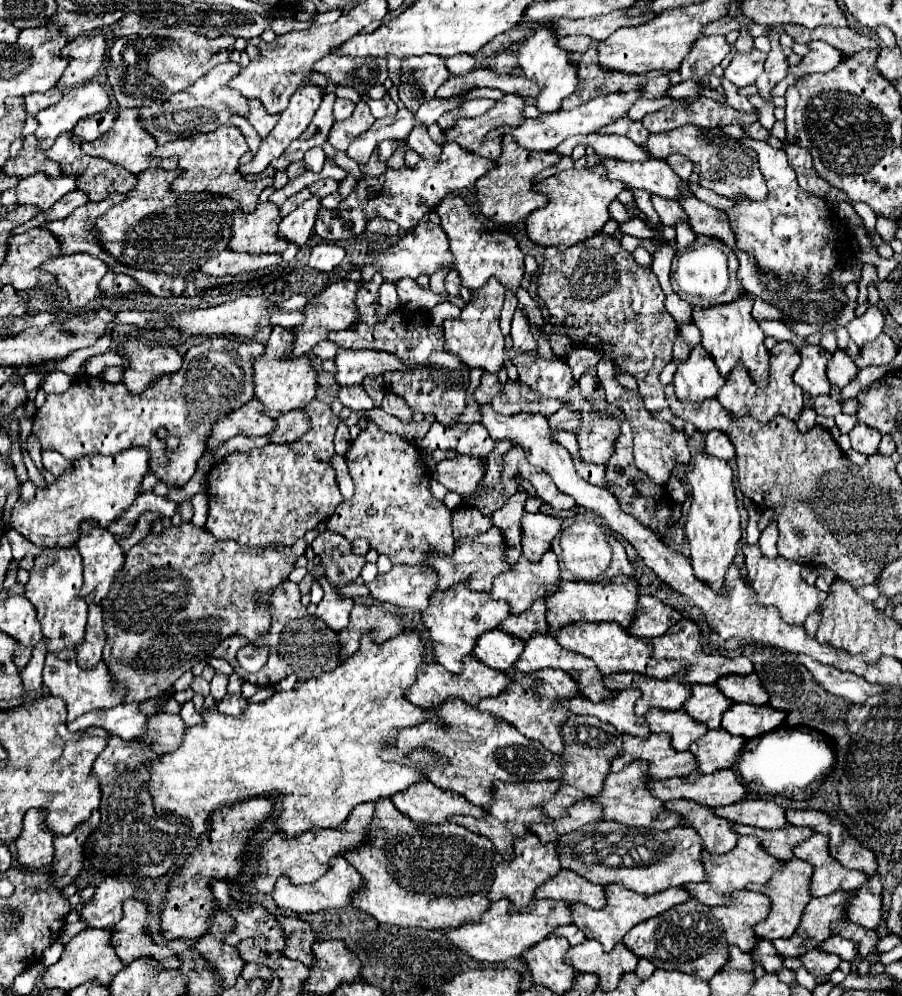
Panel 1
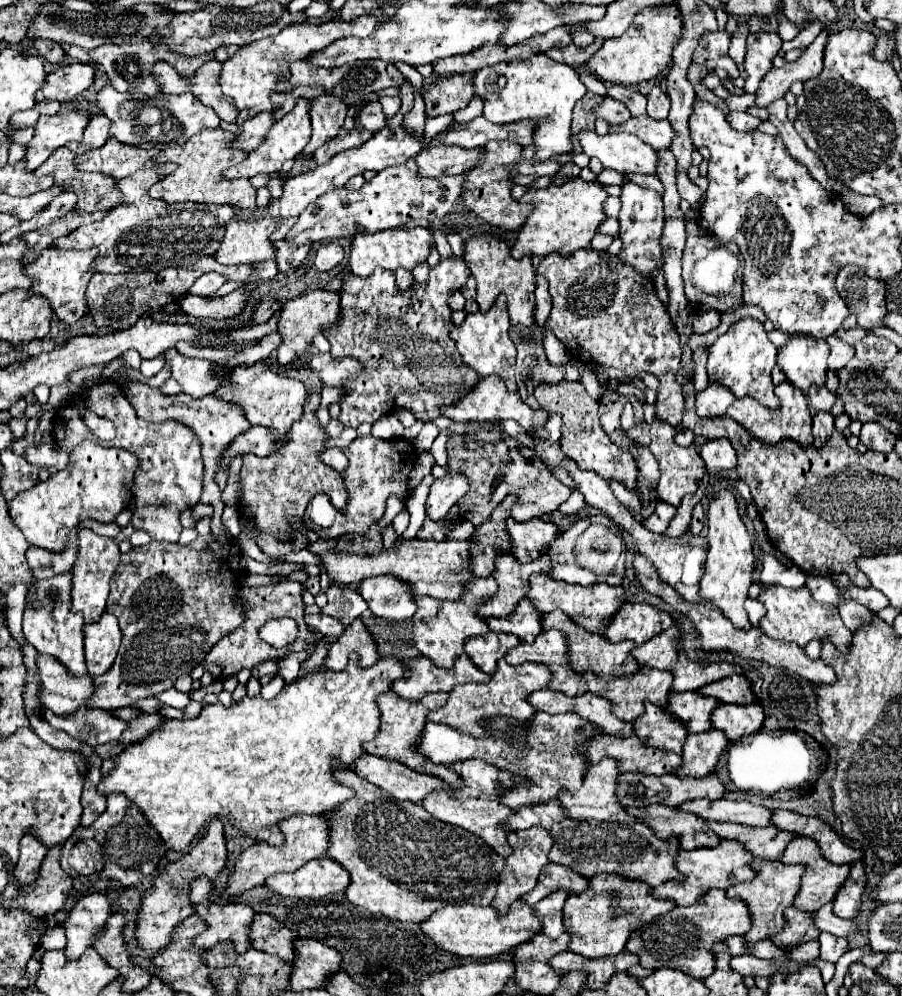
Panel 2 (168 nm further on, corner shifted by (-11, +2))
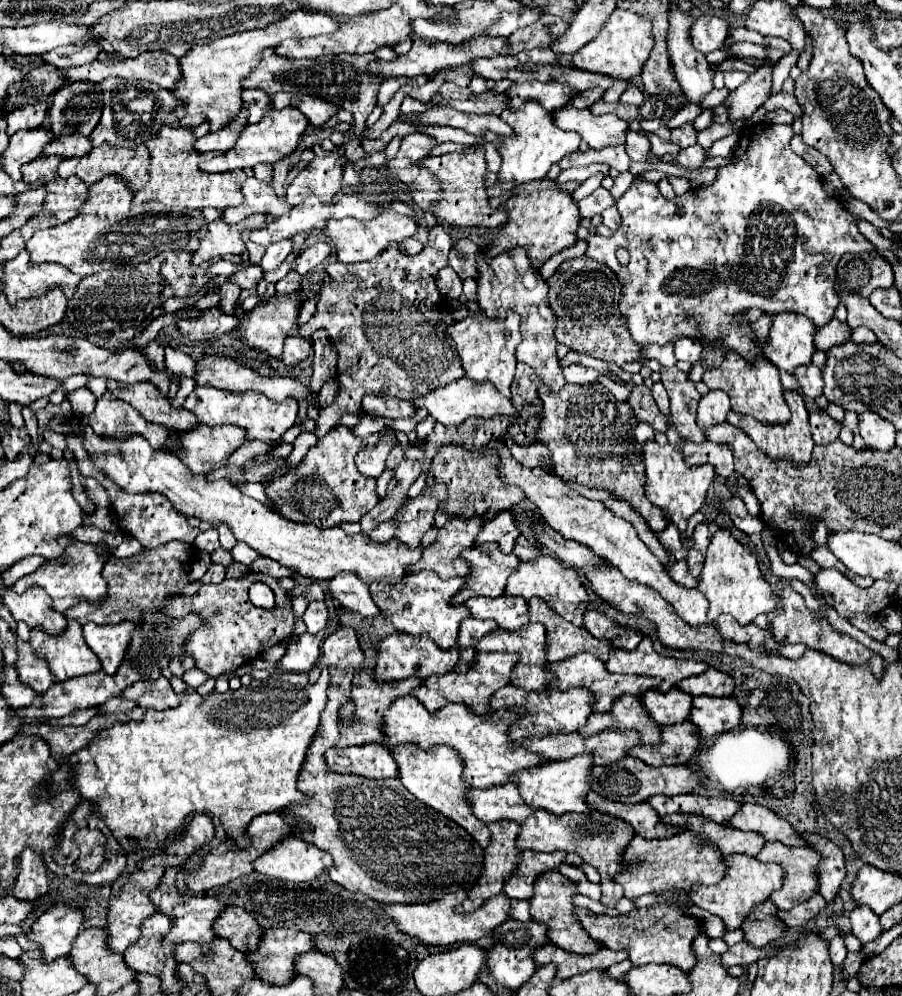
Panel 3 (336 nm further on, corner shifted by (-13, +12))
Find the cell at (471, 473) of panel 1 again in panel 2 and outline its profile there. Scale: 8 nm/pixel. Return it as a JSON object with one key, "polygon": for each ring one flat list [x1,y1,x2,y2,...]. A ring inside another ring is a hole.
{"polygon":[[450,472,442,480,434,480,428,502,426,502,426,514,430,518,444,518,448,510,470,490,470,482,462,472]]}

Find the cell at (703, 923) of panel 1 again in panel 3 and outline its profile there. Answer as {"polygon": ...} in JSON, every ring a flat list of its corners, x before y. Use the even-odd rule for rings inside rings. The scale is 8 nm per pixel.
{"polygon":[[658,904,652,908,636,908,626,916,606,916,594,914,588,908,574,908,574,916,580,926,588,932,592,940,612,950,626,950,632,966,644,964,670,964,678,966,682,972,688,972,694,966,692,956,692,938,696,938,702,928,690,916,684,916,680,908,670,908,666,904]]}

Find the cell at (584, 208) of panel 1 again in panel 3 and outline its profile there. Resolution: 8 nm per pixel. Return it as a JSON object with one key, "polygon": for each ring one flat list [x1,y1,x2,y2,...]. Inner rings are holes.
{"polygon":[[542,190,542,192,532,192,532,194,520,194,508,198,504,204,508,212,506,224,500,228,496,240,486,246,486,260,492,260,500,252,506,252,510,248,526,248,528,258,532,262,544,264,550,260,556,252,570,248,576,242,576,228,580,222,578,216,578,206,572,202,572,196,562,190]]}

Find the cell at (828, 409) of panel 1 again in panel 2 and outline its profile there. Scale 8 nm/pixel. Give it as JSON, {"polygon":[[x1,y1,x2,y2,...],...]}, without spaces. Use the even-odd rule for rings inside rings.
{"polygon":[[812,386,812,388,808,390,808,402,810,402,810,406,812,406,814,410,826,410,826,412,830,412,830,408,832,408,834,402,836,402,836,394,830,392,830,390,824,388,824,386]]}

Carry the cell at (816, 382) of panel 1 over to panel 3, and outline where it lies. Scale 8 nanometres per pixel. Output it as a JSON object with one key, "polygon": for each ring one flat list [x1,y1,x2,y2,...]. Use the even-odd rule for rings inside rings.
{"polygon":[[782,312,772,316,770,334,764,342,764,358,778,370,794,372,798,366,812,364,816,326,800,314]]}

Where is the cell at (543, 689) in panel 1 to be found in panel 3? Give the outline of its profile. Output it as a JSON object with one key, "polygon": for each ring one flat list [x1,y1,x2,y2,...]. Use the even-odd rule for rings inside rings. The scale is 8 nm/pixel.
{"polygon":[[478,652,478,656,474,656,468,672,458,674,458,672,448,672,442,676,428,676,422,680,420,688,416,688,414,696,428,708,428,712,438,712,440,708,444,708,446,704,466,704,472,712,476,714,484,714,488,710,488,700,490,696,500,690,502,686,508,684,508,676,512,672,512,668,516,666,516,656,512,654,496,654,496,652]]}

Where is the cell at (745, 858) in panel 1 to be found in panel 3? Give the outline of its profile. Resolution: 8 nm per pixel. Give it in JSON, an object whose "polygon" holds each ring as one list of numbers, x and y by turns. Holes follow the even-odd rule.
{"polygon":[[680,834,660,840,644,840,642,836,634,836,622,854,622,864,624,870,618,872,614,880,624,886,626,898,630,900,644,894,668,892,672,888,686,890,692,884,712,886,718,884,724,876,724,862,720,852,708,848,708,844,704,844,704,848,692,848,692,840]]}

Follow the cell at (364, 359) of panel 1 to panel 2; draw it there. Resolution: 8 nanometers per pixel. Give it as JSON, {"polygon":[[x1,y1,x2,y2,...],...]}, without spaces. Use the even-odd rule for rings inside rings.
{"polygon":[[312,352,306,358,306,362,328,386,342,386,342,384,346,384,342,380,360,376,360,372,364,368,362,362,356,358,334,358,334,356,322,354,322,352]]}

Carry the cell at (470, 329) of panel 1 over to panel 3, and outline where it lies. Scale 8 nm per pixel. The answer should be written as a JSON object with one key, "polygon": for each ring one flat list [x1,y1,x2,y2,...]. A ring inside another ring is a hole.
{"polygon":[[470,314,462,322,456,322,448,328,456,352,462,360,462,368,466,372,466,378,476,380,476,382,494,382,494,386,510,398,510,384,514,380,514,370,516,370,516,356,514,350,520,344,520,318,508,316,504,320,490,320,482,314]]}

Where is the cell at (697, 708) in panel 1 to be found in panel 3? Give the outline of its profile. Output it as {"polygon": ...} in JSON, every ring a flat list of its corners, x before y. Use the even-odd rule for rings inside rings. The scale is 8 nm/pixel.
{"polygon":[[672,688,666,694,648,690,638,698,648,710,650,718,660,726,680,724,688,720,688,704,692,704,692,696,688,696,686,692,680,692,678,688]]}

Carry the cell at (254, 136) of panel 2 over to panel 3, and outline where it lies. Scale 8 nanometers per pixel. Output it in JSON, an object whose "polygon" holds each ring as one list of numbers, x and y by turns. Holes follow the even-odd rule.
{"polygon":[[242,112,222,130,214,134,206,134,204,138,196,140,196,150,198,152,226,152,226,148,232,148,232,144,236,144,236,136,242,132,244,126,246,126,246,116]]}

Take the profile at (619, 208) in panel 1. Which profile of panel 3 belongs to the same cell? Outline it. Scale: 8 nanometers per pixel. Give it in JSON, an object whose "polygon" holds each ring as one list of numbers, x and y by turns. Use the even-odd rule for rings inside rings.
{"polygon":[[598,188,596,192,592,192,590,196,586,196,578,202,578,212,580,212,580,218,586,220,596,214,602,214,610,206,614,206,614,198,610,196,610,192,604,188]]}

